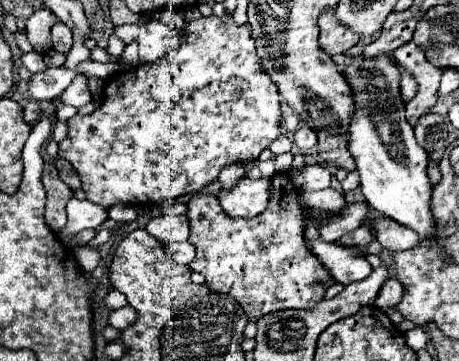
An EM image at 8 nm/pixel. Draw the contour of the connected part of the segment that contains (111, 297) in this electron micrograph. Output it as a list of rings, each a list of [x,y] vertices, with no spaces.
[[[117,290],[109,292],[109,294],[107,294],[107,298],[105,298],[103,302],[105,302],[105,306],[107,306],[107,308],[111,308],[111,310],[117,310],[117,308],[127,306],[127,298],[125,298],[121,292],[117,292]]]

